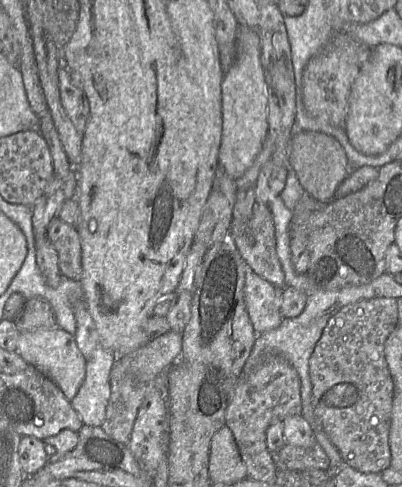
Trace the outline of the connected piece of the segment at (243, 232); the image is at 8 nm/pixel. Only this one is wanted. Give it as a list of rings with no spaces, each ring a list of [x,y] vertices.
[[[255,201],[248,219],[231,222],[228,236],[234,241],[240,255],[250,269],[270,282],[275,288],[279,290],[285,288],[285,275],[276,253],[275,226],[271,211],[266,204]]]

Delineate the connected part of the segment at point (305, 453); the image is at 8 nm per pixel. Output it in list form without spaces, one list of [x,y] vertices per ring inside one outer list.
[[[319,443],[312,447],[297,447],[286,444],[279,452],[273,454],[273,461],[277,470],[304,470],[318,469],[327,471],[330,460]]]

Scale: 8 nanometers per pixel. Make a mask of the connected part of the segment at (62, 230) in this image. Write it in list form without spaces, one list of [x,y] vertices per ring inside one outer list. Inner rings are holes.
[[[55,217],[48,226],[47,238],[57,252],[60,274],[70,280],[80,281],[83,270],[77,229]]]

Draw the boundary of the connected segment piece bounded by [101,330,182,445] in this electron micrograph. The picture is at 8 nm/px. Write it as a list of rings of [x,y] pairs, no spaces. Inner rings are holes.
[[[169,330],[158,338],[116,359],[110,371],[110,398],[108,400],[102,430],[119,443],[127,445],[139,408],[146,395],[154,388],[165,398],[168,388],[168,372],[172,364],[181,357],[182,332]]]

